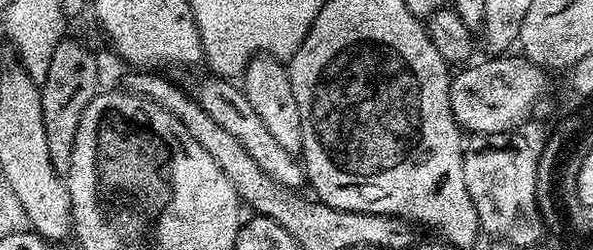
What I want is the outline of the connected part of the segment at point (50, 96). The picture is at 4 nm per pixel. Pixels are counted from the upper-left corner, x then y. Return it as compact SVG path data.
M62 40L51 52L51 68L47 68L47 80L40 83L43 100L43 128L47 128L47 152L51 152L51 164L58 175L69 173L71 152L75 152L75 132L79 132L79 120L99 93L97 86L97 58L85 46Z

